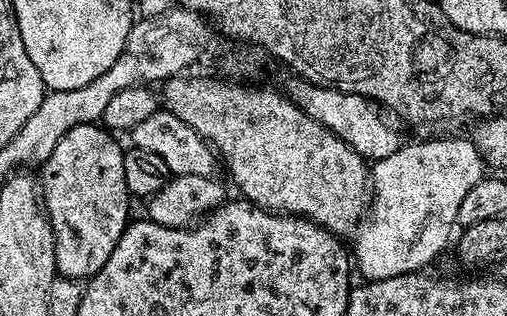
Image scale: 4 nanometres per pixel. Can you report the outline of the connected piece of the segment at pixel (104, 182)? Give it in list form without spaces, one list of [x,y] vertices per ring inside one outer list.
[[[96,123],[78,125],[54,145],[54,153],[39,168],[38,186],[42,192],[42,202],[52,232],[54,233],[54,253],[56,269],[63,278],[87,281],[96,275],[110,261],[118,237],[130,222],[128,202],[130,196],[126,189],[126,173],[122,170],[125,148],[116,144],[117,136]]]

